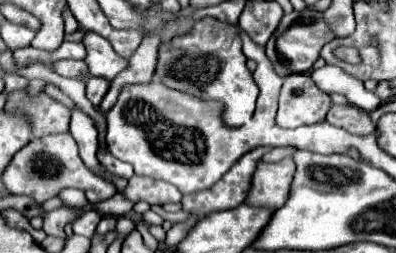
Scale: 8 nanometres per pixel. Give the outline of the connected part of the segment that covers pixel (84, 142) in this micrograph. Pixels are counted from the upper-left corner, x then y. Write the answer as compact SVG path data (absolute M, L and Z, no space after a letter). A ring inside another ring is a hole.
M75 108L71 114L71 134L73 134L75 142L79 144L79 154L81 154L81 160L85 162L85 166L89 166L89 170L93 170L93 174L99 174L107 182L113 182L113 186L117 186L117 190L125 190L127 178L109 174L109 170L105 170L105 166L101 166L101 162L97 162L97 148L99 148L97 134L99 132L95 128L93 118L83 114L79 108Z

